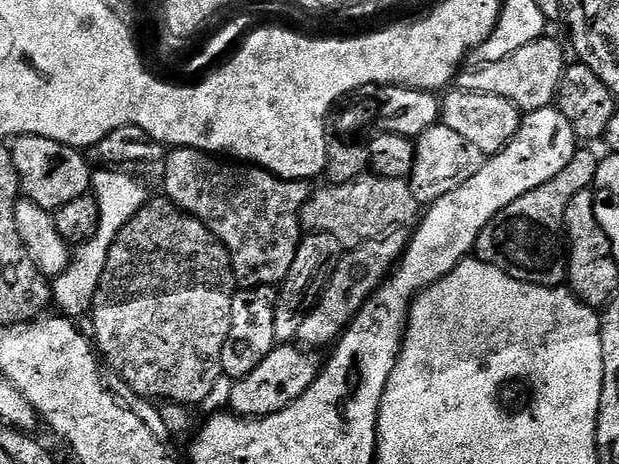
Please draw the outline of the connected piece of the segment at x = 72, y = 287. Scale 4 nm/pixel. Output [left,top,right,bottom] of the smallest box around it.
[53,170,149,318]

